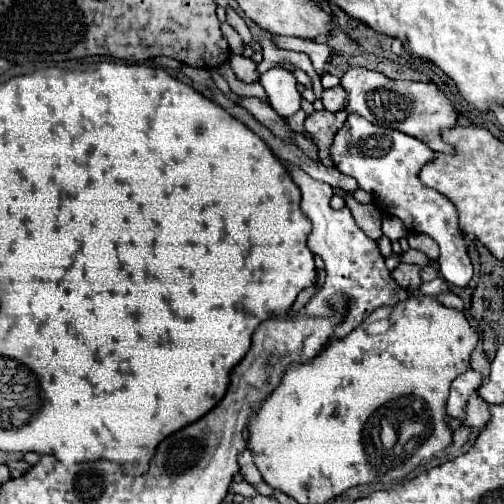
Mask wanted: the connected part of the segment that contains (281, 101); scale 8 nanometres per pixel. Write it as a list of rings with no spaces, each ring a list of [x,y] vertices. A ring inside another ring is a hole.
[[[272,68],[260,76],[259,83],[266,90],[270,106],[282,118],[290,118],[300,108],[300,92],[292,72],[284,68]]]

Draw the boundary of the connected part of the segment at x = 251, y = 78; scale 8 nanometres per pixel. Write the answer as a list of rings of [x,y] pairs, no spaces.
[[[232,54],[230,60],[228,60],[228,66],[230,66],[230,70],[236,74],[236,78],[242,80],[242,82],[256,82],[256,80],[258,80],[256,62],[252,62],[250,58]]]

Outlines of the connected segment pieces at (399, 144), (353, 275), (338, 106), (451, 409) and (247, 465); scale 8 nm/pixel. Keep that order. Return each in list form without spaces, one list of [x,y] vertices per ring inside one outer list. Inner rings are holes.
[[[350,114],[344,126],[336,132],[330,150],[334,166],[342,174],[356,178],[358,186],[370,192],[380,208],[386,206],[386,214],[398,216],[406,230],[426,234],[440,246],[440,274],[448,284],[458,288],[468,286],[472,278],[472,262],[468,258],[464,234],[458,228],[458,214],[450,200],[446,200],[440,192],[422,186],[418,180],[420,168],[434,156],[424,142],[398,130],[374,126],[358,114]]]
[[[290,164],[288,168],[292,180],[298,184],[302,192],[300,208],[312,222],[312,232],[308,236],[308,248],[318,254],[324,260],[326,268],[326,282],[320,292],[312,296],[312,300],[306,304],[306,316],[312,318],[324,318],[324,316],[336,316],[336,308],[332,306],[334,296],[346,298],[346,310],[340,316],[340,322],[334,328],[332,338],[344,338],[350,334],[370,312],[374,312],[380,306],[392,306],[408,298],[408,292],[396,284],[390,270],[384,266],[384,256],[378,250],[378,244],[368,238],[352,218],[348,208],[334,210],[330,206],[330,198],[334,196],[334,188],[326,182],[310,178],[300,166]]]
[[[336,86],[336,88],[330,88],[330,90],[324,90],[322,92],[322,104],[326,110],[330,112],[338,112],[344,108],[346,104],[346,92],[342,86]]]
[[[468,370],[468,372],[460,374],[456,380],[452,380],[450,396],[448,396],[448,402],[446,402],[448,416],[462,418],[468,398],[476,392],[476,388],[480,384],[482,384],[482,376],[476,370]]]
[[[244,450],[244,452],[238,456],[238,462],[240,462],[240,474],[244,476],[246,482],[250,482],[250,484],[262,484],[262,482],[264,482],[264,480],[262,480],[262,474],[258,472],[258,468],[256,468],[256,464],[254,464],[254,460],[252,460],[250,450]]]

